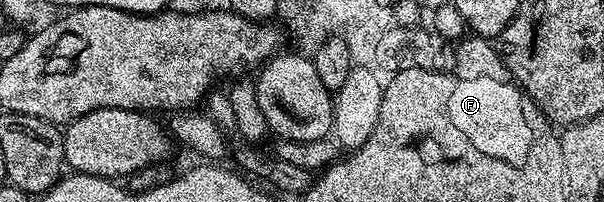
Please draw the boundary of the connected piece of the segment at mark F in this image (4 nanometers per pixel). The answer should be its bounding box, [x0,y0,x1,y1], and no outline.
[446,72,529,158]

